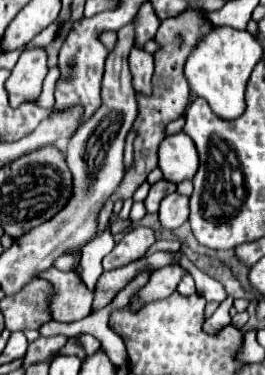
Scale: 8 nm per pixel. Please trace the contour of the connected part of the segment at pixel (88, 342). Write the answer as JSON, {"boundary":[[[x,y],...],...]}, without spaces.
{"boundary":[[[90,334],[79,335],[78,340],[88,355],[93,355],[101,347],[101,343]]]}

